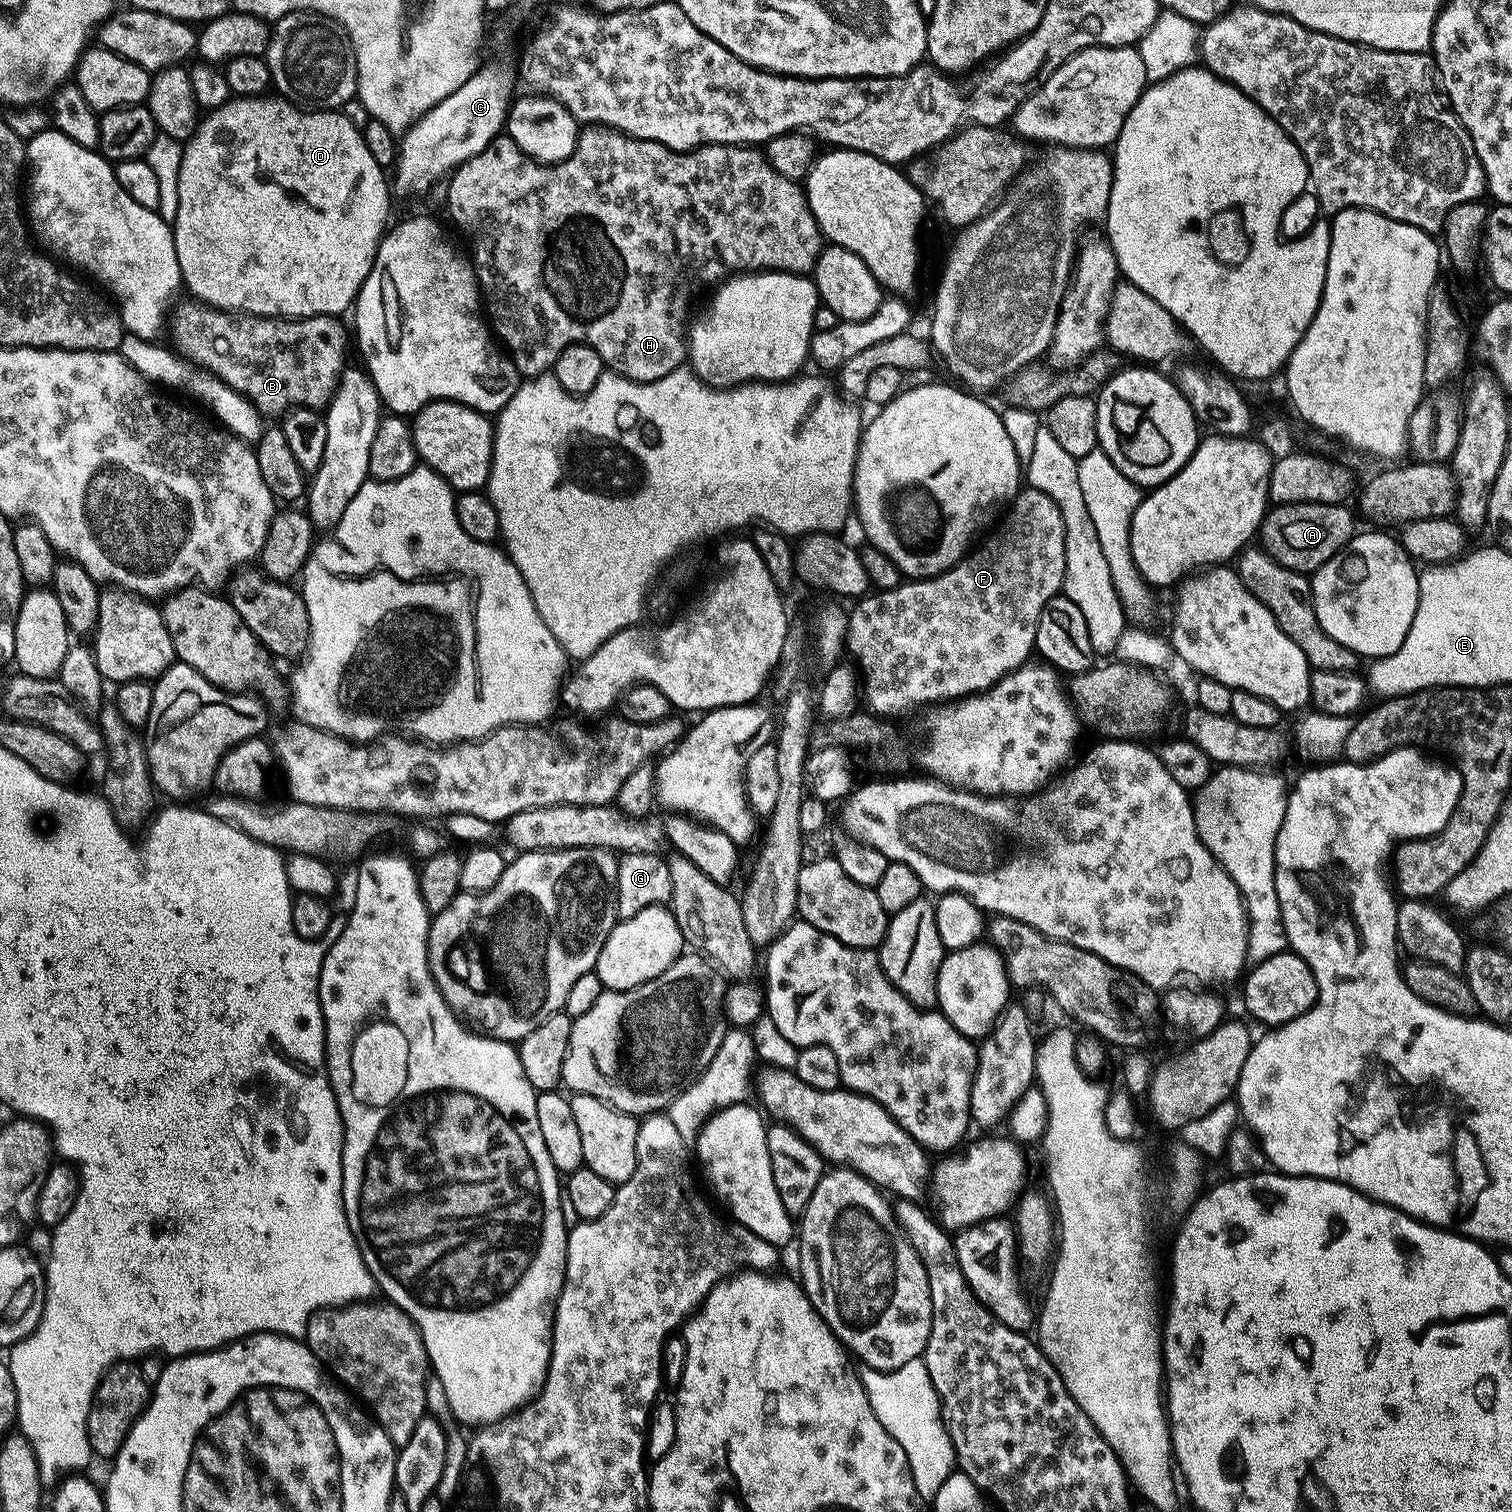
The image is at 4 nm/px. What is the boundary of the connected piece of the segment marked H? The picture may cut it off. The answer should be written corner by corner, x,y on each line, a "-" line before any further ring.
588,126
576,137
576,148
565,160
541,164
526,155
510,137
501,134
474,158
451,173
448,184
448,212
452,220
472,239
471,259
480,281
483,303
490,327
509,356
516,361
521,377
545,375
556,363
558,354
571,344
588,344
602,358
605,369
638,382
654,382
688,360
690,319
688,307
703,288
719,285
729,274
747,274
761,270
808,274
815,269
826,241
808,205
805,189
797,181
774,170
759,147
742,144
705,144
691,152
675,152
653,140
639,140
605,126

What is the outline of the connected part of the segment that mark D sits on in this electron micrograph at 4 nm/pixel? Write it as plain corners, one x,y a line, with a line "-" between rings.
279,94
230,98
205,116
208,117
197,123
196,133
183,141
182,166
178,170
178,214
171,221
183,287
188,287
196,295
193,297
208,307
233,314
302,320
306,316
339,317
340,312
347,308
349,311
355,305
362,282
366,282
374,266
376,251
389,227
388,211
392,208
393,196
389,177
388,180
384,177
387,176
386,169
374,162
374,154
370,154
366,146
363,131
356,128
343,111
305,110

